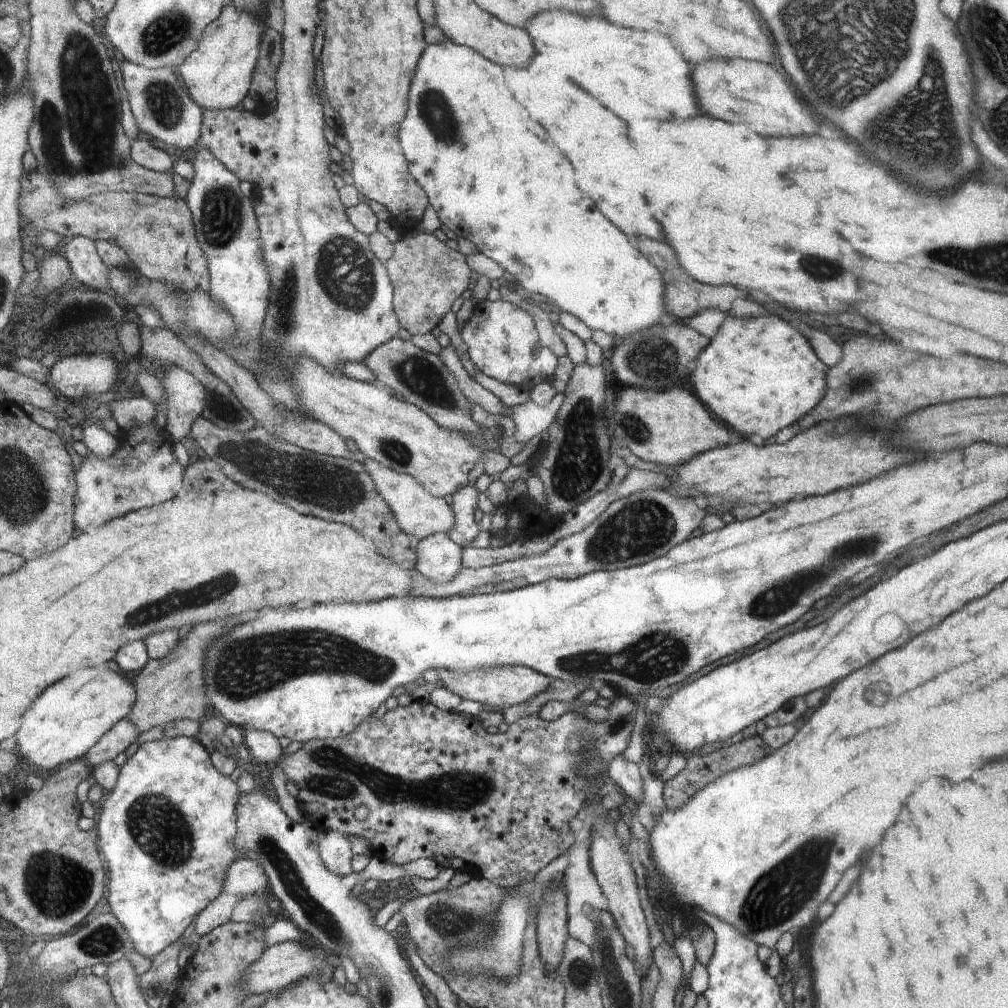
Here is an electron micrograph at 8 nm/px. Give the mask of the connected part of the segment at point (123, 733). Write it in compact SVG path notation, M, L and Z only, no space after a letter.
M124 719L98 742L87 754L86 759L94 768L103 765L104 762L116 760L122 752L126 752L130 746L135 745L134 742L137 742L140 734L142 732L134 722Z

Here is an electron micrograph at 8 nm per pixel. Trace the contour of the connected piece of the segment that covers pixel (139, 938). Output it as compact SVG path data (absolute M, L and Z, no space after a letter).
M179 736L174 738L164 738L156 741L148 741L137 748L137 752L129 758L122 767L119 785L114 792L107 794L103 800L102 814L100 814L98 834L100 834L101 849L104 850L105 857L109 860L109 869L112 872L112 886L109 886L109 903L112 911L128 928L136 949L144 957L153 959L162 954L164 950L170 948L180 938L184 932L192 926L196 916L203 913L215 900L218 900L224 890L227 889L228 874L232 872L232 866L242 858L242 850L238 846L239 837L239 806L242 785L234 782L232 778L223 773L215 765L212 753L202 744L198 736Z

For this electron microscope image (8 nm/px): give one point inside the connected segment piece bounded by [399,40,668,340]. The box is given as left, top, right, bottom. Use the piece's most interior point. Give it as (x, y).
(494, 177)

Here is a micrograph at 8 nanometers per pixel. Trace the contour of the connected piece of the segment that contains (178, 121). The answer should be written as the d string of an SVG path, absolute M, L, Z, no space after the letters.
M124 60L121 71L137 126L140 131L156 140L166 142L185 157L188 150L196 149L203 137L204 109L194 98L187 84L170 67L151 69L132 60Z

